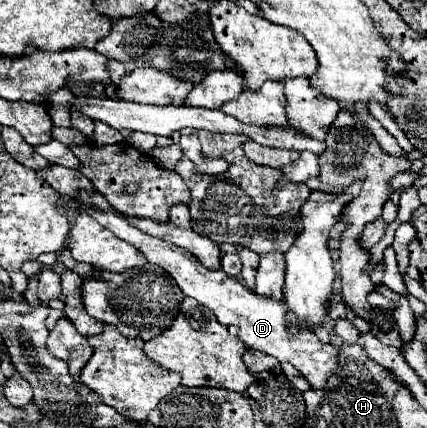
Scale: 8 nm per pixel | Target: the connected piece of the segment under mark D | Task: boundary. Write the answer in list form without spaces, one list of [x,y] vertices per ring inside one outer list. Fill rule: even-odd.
[[[82,191],[82,195],[76,197],[76,201],[80,201],[82,213],[88,213],[90,217],[94,217],[102,227],[110,229],[118,239],[132,243],[138,251],[144,253],[148,263],[158,265],[164,271],[168,271],[172,275],[172,279],[178,283],[178,287],[184,291],[184,295],[194,297],[204,307],[214,311],[216,319],[220,323],[238,325],[242,329],[242,343],[248,345],[250,349],[272,355],[280,363],[292,363],[308,379],[312,389],[320,389],[326,383],[326,379],[330,377],[330,373],[336,369],[338,349],[334,345],[330,345],[330,343],[322,345],[320,339],[312,331],[306,331],[306,329],[302,329],[298,335],[286,333],[286,319],[284,319],[286,309],[284,309],[282,301],[262,299],[254,291],[244,287],[238,279],[226,275],[224,271],[206,269],[198,259],[194,259],[194,255],[190,255],[190,251],[186,251],[182,247],[174,247],[158,237],[146,235],[144,231],[138,231],[138,227],[134,227],[128,221],[128,217],[124,217],[120,211],[114,211],[114,207],[110,207],[110,203],[106,203],[106,199],[102,199],[102,195],[98,195],[98,191],[94,191],[94,195],[86,195],[86,191]]]

